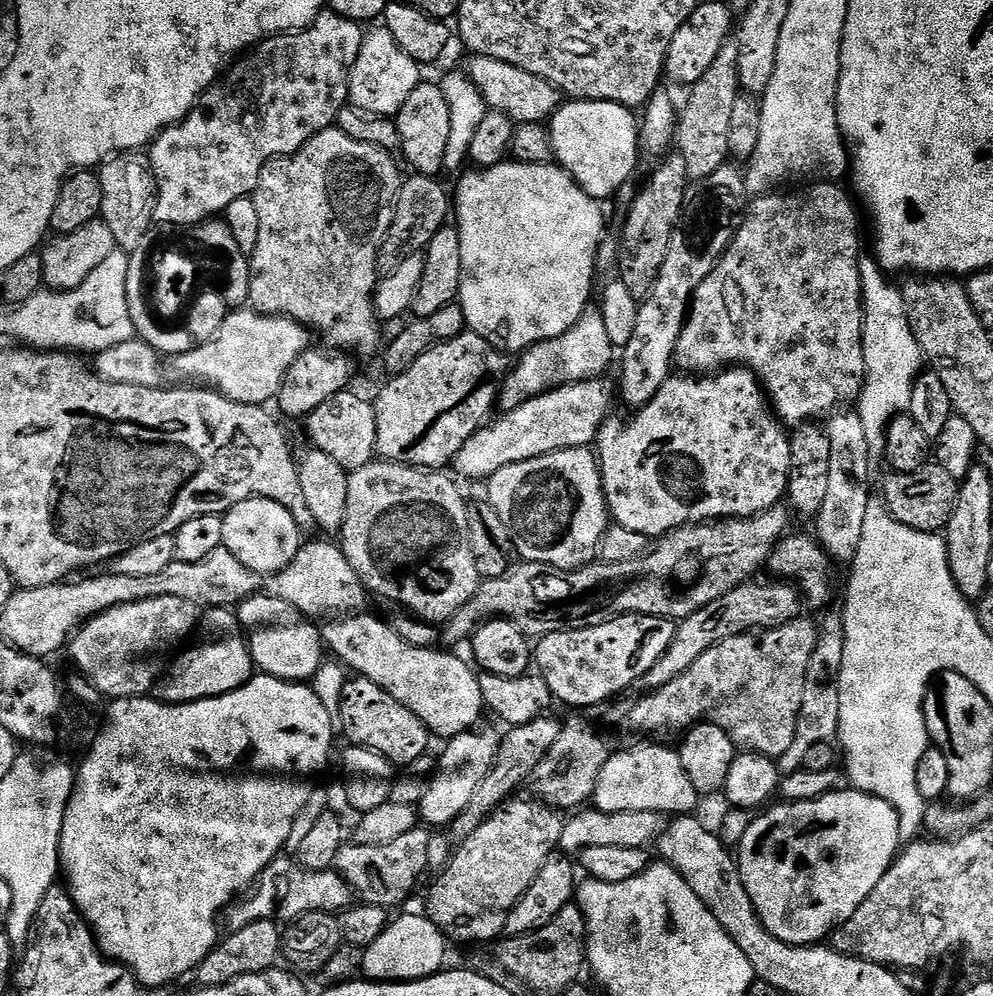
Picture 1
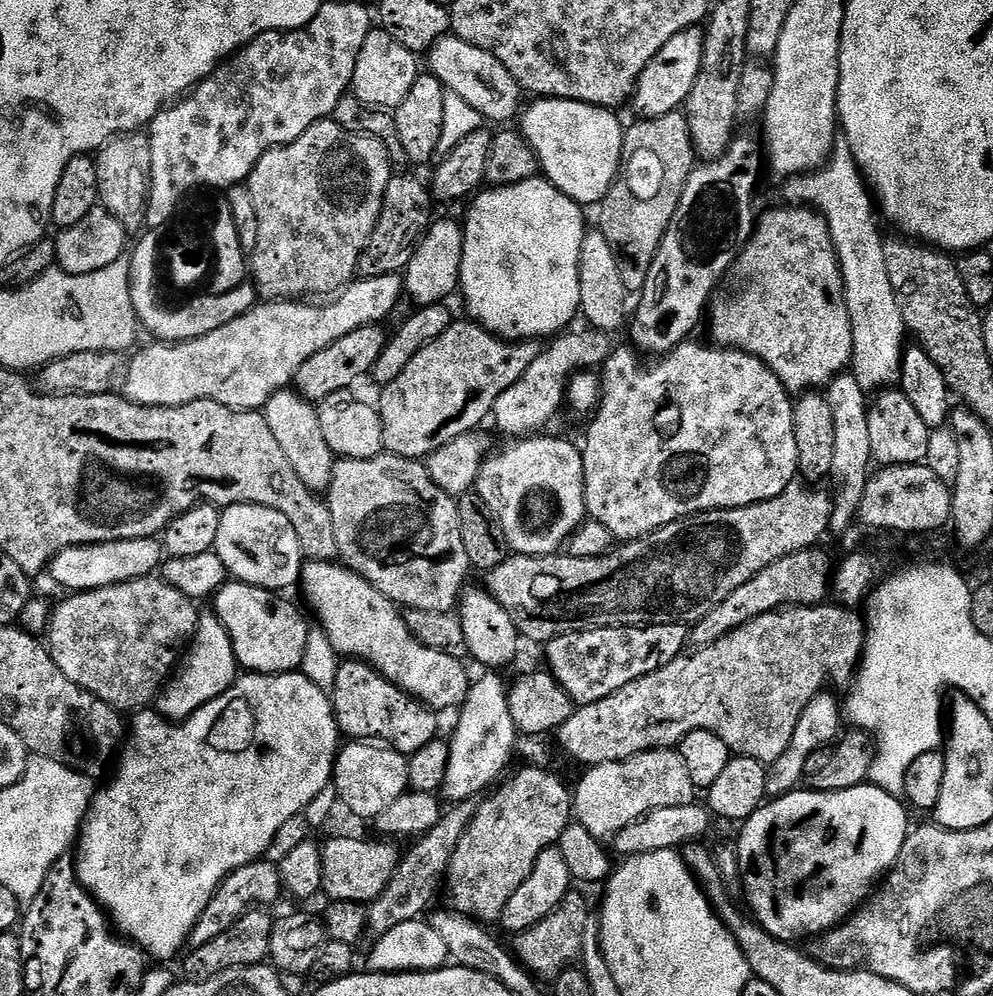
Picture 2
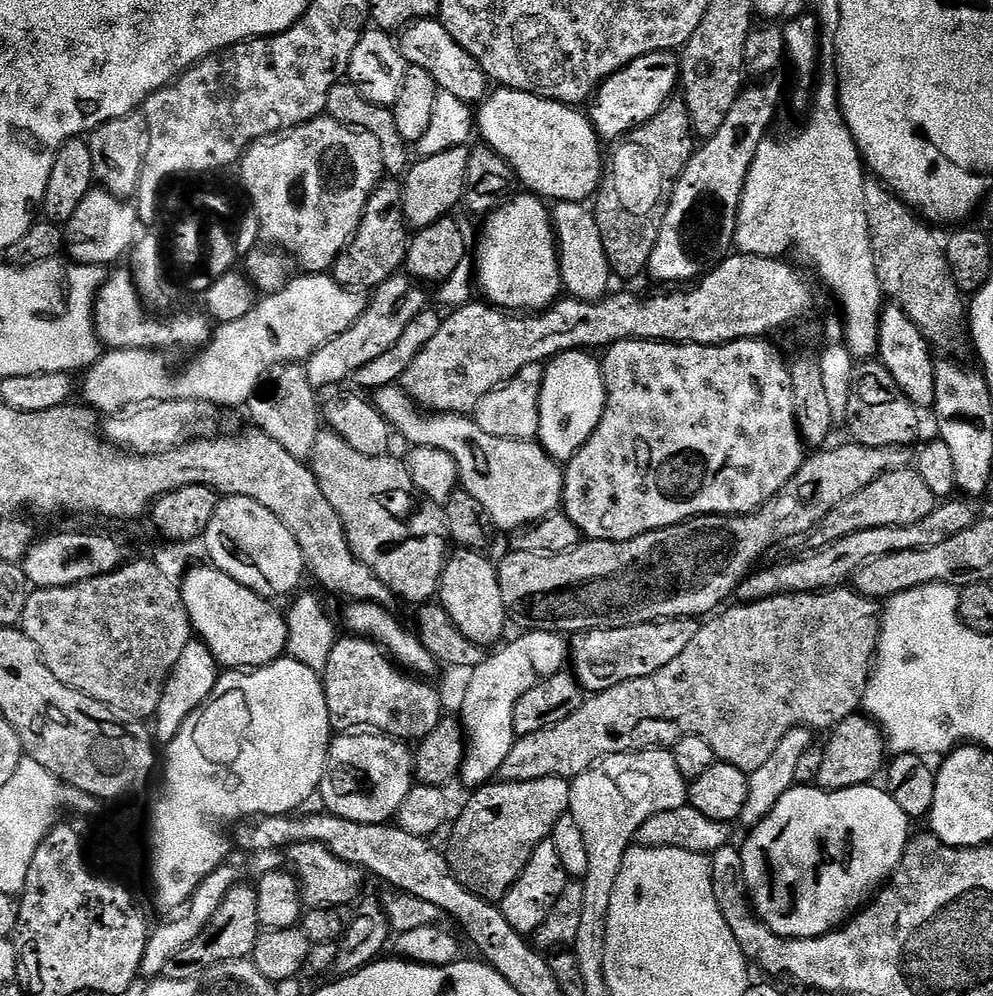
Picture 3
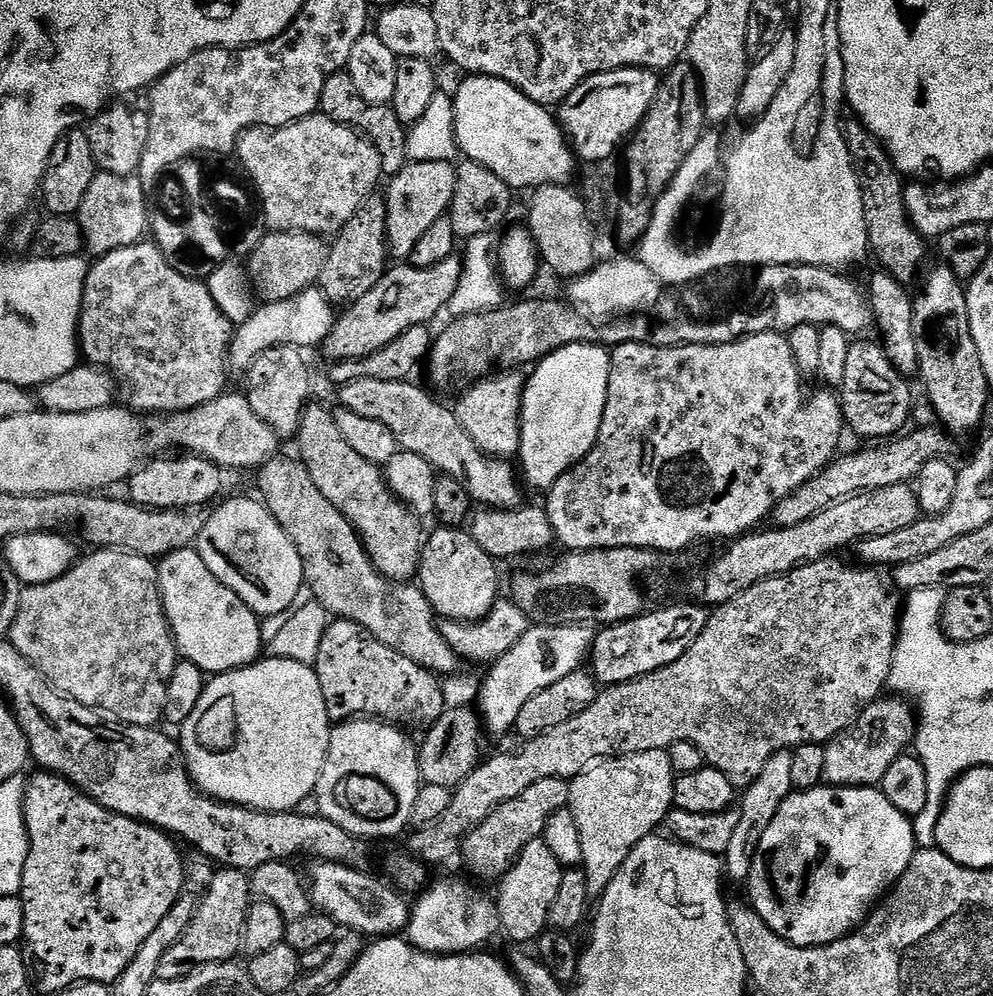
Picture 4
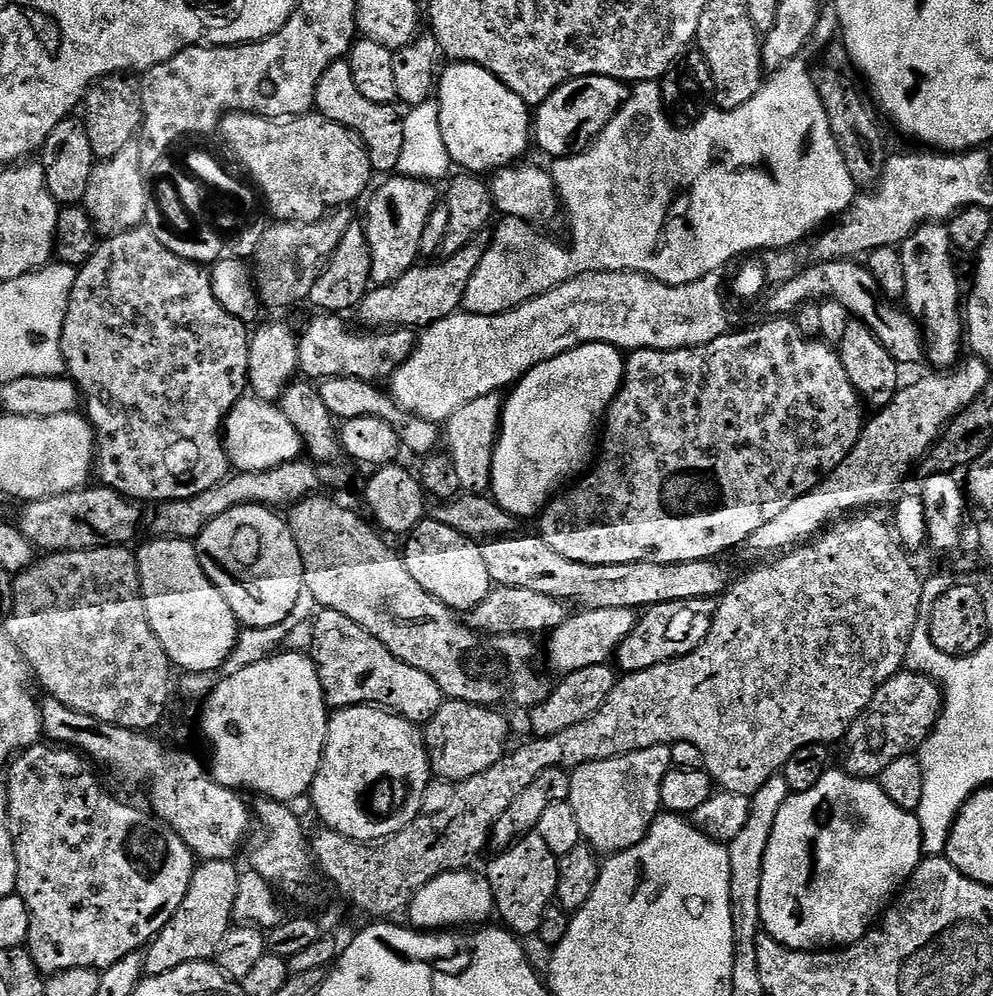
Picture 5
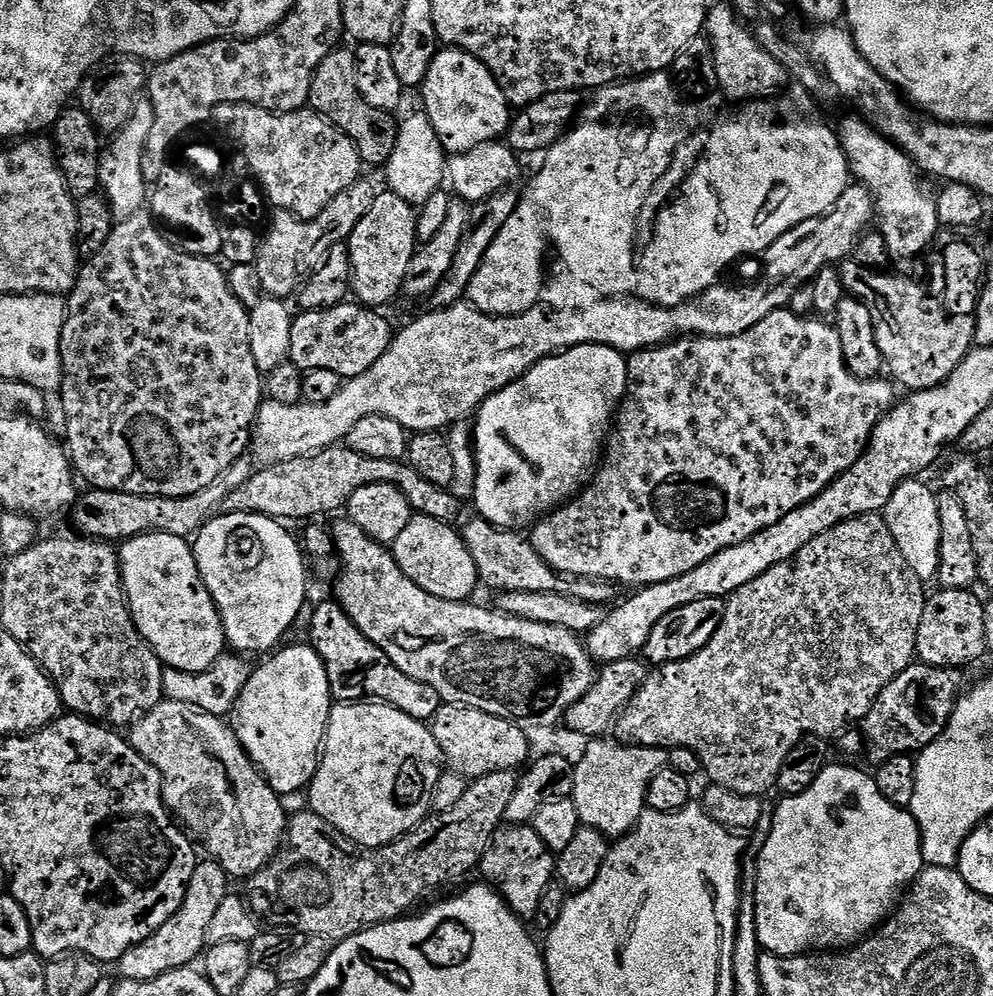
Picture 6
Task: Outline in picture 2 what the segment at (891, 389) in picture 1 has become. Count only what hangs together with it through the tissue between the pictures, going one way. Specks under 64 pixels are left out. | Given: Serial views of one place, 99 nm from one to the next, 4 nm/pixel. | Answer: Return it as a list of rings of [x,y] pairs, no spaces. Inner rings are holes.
[[[837,143],[823,167],[789,179],[783,186],[785,186],[784,196],[788,199],[785,201],[789,205],[807,206],[819,212],[828,223],[832,249],[836,252],[836,261],[840,263],[840,277],[844,283],[844,305],[850,314],[850,326],[854,334],[851,375],[858,378],[858,386],[862,386],[865,393],[872,394],[877,390],[891,389],[899,381],[900,368],[904,365],[906,329],[902,310],[898,310],[898,298],[894,294],[894,286],[890,286],[890,274],[886,274],[884,240],[876,229],[877,209],[874,207],[874,196],[860,168],[856,165],[856,159],[848,149],[847,143]]]

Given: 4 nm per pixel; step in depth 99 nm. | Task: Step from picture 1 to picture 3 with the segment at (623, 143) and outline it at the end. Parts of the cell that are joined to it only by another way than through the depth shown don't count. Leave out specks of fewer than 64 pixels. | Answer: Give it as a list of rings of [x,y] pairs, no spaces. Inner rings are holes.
[[[500,86],[479,105],[478,136],[512,167],[515,179],[519,183],[521,180],[528,187],[525,189],[529,193],[548,202],[588,202],[600,184],[600,175],[603,172],[605,175],[606,156],[600,153],[602,141],[596,127],[580,111],[579,107],[570,104],[559,104],[556,100],[547,100],[529,92],[515,92],[512,88]]]

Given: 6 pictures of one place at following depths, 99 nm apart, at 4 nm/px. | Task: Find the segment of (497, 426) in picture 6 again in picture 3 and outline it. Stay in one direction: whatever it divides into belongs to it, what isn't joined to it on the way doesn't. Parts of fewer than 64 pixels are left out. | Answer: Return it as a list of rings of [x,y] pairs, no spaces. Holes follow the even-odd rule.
[[[584,350],[553,356],[544,369],[540,396],[540,433],[538,443],[557,462],[567,462],[587,442],[598,426],[606,406],[604,370],[599,359]]]

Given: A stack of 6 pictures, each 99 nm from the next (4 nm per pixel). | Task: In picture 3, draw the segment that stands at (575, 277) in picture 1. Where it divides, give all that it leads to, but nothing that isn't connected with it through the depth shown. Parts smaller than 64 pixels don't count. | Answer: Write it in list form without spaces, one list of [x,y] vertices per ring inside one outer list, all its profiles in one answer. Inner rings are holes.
[[[535,194],[513,195],[483,221],[484,232],[476,257],[476,284],[487,303],[512,314],[535,314],[551,308],[562,292],[557,236],[549,205]]]

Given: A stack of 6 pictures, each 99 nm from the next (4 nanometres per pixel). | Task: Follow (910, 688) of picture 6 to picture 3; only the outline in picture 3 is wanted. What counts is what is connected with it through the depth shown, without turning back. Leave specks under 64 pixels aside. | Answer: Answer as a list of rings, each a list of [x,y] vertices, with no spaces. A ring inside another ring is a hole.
[[[864,714],[846,718],[827,733],[828,741],[822,744],[822,766],[815,783],[826,792],[857,788],[860,784],[872,784],[875,776],[885,767],[886,736],[875,720]]]

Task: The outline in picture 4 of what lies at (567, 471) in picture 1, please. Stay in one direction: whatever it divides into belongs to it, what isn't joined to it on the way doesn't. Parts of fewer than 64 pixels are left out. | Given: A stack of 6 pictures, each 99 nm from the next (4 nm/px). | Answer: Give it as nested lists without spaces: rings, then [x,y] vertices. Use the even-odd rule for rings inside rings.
[[[358,378],[354,382],[343,385],[339,389],[340,401],[339,407],[350,410],[354,414],[362,414],[362,418],[374,418],[374,422],[383,422],[394,434],[397,445],[405,452],[422,454],[426,462],[430,462],[437,473],[445,476],[453,476],[466,490],[471,494],[473,501],[477,505],[487,506],[489,508],[519,508],[521,481],[518,479],[518,472],[515,467],[512,468],[507,459],[493,458],[487,453],[482,452],[478,445],[471,440],[470,434],[462,426],[462,422],[456,417],[455,411],[451,407],[439,404],[430,393],[424,388],[419,388],[413,382],[402,380],[391,380],[382,382],[378,378]]]

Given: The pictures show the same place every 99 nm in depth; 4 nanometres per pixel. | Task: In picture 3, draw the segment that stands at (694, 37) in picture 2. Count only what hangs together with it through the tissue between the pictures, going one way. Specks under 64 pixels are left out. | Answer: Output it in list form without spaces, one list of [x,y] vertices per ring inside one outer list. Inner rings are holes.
[[[675,51],[651,52],[609,76],[596,89],[590,100],[590,105],[592,104],[590,119],[601,141],[608,142],[616,139],[619,141],[641,124],[654,118],[667,101],[672,99],[679,84],[680,56]]]

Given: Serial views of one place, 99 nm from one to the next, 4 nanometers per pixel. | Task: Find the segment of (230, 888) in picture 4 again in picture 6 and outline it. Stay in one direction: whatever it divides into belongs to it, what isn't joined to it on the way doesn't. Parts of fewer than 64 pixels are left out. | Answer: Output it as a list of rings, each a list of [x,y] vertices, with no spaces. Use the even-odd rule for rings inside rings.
[[[204,858],[197,863],[192,881],[188,887],[182,906],[150,938],[138,946],[126,950],[124,957],[118,961],[120,976],[126,980],[153,980],[167,972],[195,965],[210,944],[210,924],[218,914],[224,899],[230,895],[230,877],[221,864],[211,858]]]

